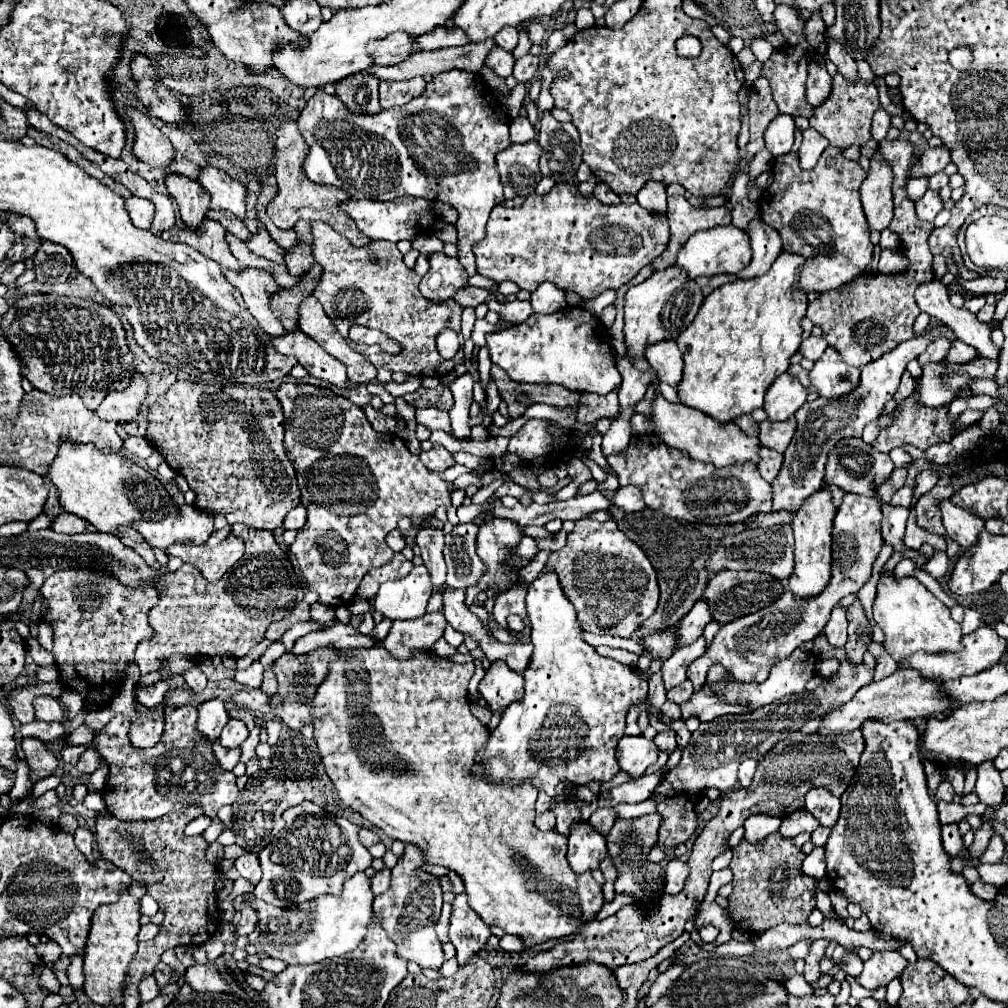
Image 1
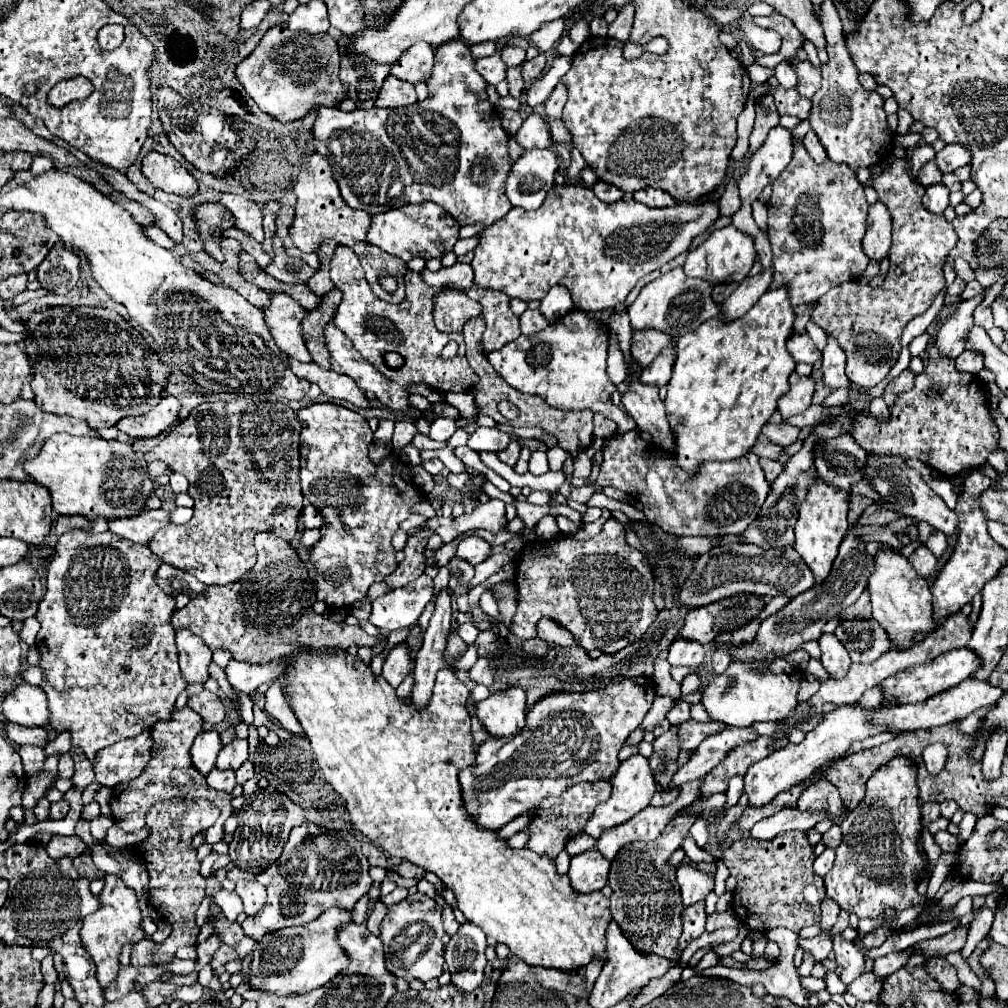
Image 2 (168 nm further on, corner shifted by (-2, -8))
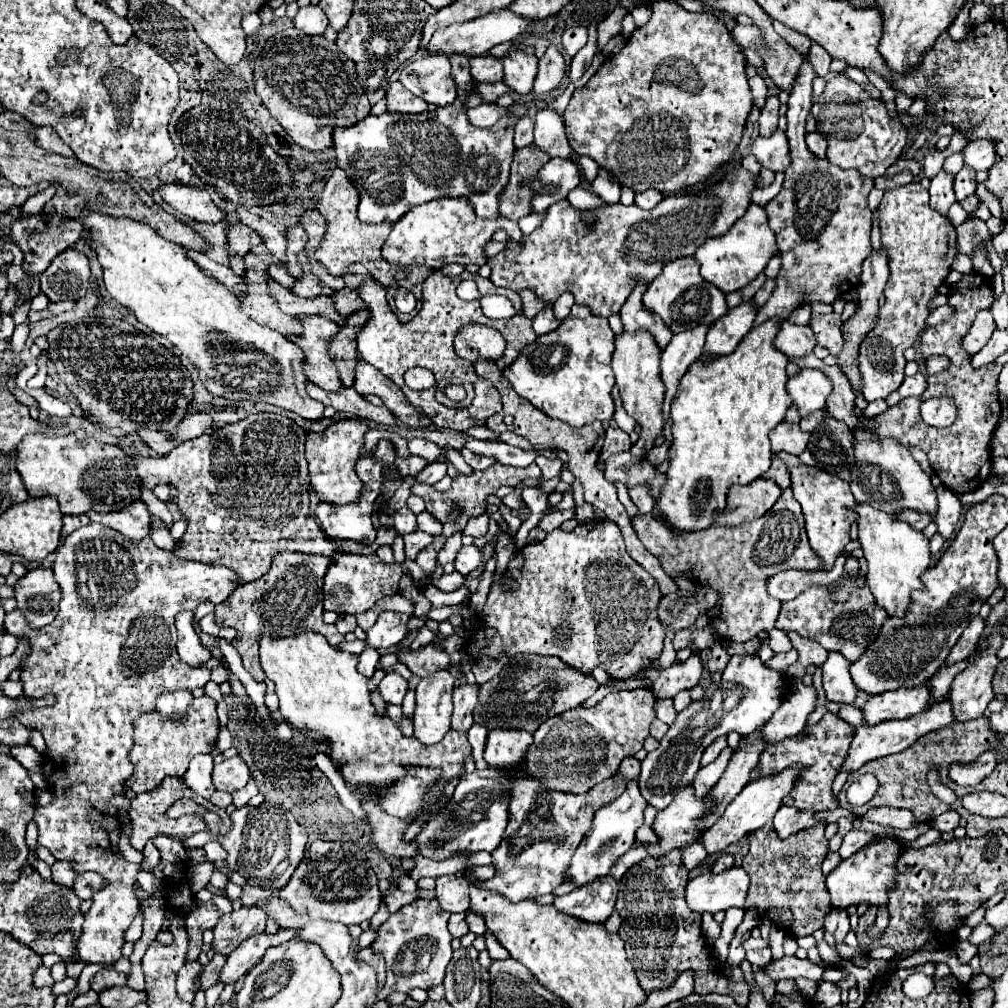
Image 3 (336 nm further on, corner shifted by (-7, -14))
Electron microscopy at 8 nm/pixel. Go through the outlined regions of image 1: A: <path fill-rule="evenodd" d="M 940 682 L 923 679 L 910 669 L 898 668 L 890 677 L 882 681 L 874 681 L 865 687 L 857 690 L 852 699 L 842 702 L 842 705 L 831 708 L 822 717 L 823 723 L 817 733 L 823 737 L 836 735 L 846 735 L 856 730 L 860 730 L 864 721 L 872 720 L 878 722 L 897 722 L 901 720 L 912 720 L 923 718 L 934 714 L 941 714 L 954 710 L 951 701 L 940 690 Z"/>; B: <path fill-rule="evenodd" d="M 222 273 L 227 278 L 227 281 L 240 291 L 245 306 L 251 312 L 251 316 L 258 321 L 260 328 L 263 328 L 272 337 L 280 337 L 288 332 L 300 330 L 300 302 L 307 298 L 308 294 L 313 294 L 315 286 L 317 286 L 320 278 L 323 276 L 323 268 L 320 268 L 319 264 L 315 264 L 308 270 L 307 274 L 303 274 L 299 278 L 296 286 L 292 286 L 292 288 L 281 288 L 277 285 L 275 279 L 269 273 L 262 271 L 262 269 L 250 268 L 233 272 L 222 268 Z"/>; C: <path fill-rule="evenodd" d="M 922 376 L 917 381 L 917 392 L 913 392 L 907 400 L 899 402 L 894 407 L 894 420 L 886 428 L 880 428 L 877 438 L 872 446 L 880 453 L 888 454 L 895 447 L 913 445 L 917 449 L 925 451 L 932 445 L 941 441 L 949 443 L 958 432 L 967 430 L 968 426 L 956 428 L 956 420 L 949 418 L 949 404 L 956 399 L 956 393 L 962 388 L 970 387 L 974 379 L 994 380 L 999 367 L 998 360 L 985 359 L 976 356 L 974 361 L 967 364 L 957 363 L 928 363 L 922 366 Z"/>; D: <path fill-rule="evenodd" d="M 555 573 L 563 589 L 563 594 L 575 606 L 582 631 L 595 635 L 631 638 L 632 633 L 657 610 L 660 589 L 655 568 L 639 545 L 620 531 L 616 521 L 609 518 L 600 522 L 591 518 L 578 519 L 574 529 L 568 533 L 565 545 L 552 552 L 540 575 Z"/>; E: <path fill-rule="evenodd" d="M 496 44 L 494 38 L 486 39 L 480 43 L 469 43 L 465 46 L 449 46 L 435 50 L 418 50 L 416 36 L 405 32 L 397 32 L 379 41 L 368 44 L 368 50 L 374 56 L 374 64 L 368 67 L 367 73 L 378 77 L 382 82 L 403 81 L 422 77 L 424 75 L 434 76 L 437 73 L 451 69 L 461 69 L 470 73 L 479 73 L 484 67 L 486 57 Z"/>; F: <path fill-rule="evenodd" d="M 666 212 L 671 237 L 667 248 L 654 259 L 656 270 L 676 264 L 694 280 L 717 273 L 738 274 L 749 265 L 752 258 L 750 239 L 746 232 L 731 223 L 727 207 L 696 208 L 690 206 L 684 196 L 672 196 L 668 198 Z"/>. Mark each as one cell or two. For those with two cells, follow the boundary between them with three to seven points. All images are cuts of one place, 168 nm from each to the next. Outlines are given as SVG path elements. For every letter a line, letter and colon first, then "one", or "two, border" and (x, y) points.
A: one
B: two, border (282, 288), (276, 290), (270, 296), (269, 306), (282, 326), (288, 331)
C: two, border (917, 392), (916, 401), (918, 403), (932, 407), (948, 404)
D: one
E: two, border (417, 50), (397, 64), (382, 65), (375, 63)
F: two, border (730, 223), (713, 226), (710, 229), (696, 230), (677, 252), (675, 257), (676, 263)

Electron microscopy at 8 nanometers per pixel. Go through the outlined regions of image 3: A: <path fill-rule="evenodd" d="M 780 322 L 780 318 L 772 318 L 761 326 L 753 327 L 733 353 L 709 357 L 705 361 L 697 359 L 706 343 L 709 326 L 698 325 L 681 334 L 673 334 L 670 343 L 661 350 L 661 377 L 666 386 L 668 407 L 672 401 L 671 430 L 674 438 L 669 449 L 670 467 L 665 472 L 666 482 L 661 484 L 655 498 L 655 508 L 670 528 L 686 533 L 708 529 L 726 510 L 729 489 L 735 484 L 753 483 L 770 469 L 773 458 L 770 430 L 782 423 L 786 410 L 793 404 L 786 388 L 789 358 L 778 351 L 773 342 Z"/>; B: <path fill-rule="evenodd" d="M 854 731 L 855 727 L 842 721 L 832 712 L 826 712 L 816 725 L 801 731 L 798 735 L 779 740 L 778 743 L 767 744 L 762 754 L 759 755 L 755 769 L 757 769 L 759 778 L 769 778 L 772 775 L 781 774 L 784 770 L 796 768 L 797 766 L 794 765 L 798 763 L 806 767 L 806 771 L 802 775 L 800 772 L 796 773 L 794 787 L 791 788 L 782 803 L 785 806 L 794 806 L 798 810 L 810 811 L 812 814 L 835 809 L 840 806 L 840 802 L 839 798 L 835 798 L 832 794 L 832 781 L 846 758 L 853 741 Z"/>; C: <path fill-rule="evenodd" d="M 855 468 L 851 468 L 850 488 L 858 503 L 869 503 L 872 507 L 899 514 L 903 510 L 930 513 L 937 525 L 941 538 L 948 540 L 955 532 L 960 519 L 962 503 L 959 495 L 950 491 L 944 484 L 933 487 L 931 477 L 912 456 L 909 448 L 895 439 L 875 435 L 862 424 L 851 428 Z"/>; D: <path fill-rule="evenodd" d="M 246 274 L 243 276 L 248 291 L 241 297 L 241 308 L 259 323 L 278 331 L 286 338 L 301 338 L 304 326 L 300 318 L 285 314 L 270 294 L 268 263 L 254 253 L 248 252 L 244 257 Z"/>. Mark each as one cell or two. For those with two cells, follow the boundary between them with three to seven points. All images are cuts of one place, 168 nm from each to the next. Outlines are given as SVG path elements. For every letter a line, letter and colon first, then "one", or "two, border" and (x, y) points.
A: two, border (696, 359), (679, 379), (676, 392), (671, 398), (672, 400)
B: one
C: two, border (935, 488), (937, 505), (935, 516)
D: one

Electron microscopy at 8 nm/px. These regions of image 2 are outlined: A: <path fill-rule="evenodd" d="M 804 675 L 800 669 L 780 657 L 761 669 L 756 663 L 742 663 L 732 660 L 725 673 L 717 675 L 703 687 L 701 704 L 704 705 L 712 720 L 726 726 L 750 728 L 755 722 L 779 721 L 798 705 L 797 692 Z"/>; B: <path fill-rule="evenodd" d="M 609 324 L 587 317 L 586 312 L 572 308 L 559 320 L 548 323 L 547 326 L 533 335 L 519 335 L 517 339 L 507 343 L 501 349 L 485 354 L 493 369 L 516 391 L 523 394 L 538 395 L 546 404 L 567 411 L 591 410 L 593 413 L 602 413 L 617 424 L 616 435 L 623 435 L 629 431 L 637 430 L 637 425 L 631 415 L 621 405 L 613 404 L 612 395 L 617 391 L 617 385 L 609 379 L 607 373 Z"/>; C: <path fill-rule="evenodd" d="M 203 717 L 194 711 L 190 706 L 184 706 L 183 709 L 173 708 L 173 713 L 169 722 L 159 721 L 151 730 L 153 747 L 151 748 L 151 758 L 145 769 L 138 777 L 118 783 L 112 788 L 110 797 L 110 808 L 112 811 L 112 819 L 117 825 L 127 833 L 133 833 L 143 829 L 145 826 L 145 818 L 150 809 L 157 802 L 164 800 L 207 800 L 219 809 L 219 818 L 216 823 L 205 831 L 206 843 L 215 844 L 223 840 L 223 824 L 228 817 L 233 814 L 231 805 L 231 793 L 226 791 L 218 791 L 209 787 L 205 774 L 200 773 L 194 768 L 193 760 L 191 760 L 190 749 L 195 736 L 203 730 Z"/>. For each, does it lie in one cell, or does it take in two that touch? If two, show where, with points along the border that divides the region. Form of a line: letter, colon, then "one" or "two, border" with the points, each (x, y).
A: one
B: one
C: one

